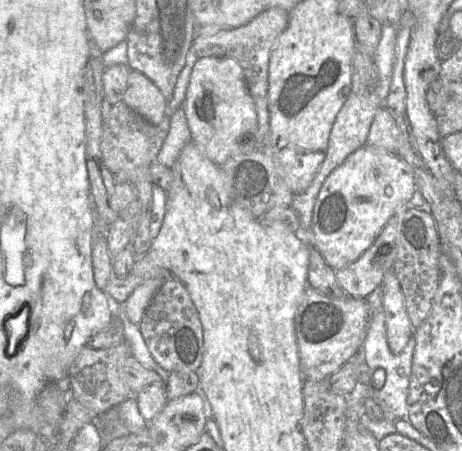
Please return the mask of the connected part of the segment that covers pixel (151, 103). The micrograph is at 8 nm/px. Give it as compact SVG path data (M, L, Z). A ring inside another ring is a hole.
M137 70L129 72L122 101L153 125L160 124L168 114L168 100L152 80Z

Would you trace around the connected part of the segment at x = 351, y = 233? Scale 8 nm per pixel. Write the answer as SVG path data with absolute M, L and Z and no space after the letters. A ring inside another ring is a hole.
M360 147L324 181L314 205L309 244L314 244L334 270L346 267L373 244L396 211L409 206L416 190L412 169L396 153Z

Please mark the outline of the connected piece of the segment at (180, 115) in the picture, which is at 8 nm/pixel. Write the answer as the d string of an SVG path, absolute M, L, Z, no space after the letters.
M183 107L175 110L170 116L170 128L158 153L157 160L171 168L175 165L182 149L192 141L191 132Z

